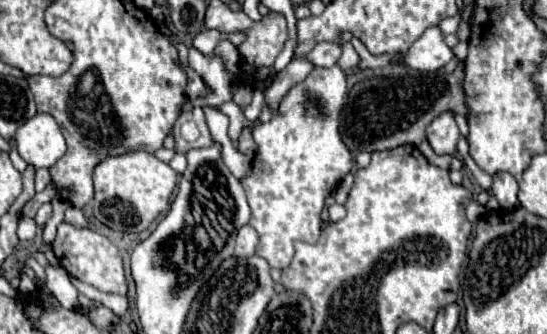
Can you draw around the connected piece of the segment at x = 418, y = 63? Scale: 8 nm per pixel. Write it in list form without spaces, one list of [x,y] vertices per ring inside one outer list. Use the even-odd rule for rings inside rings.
[[[433,26],[433,28],[427,28],[423,36],[405,52],[403,64],[413,70],[435,72],[443,68],[451,58],[453,58],[451,48],[445,46],[439,28]]]

